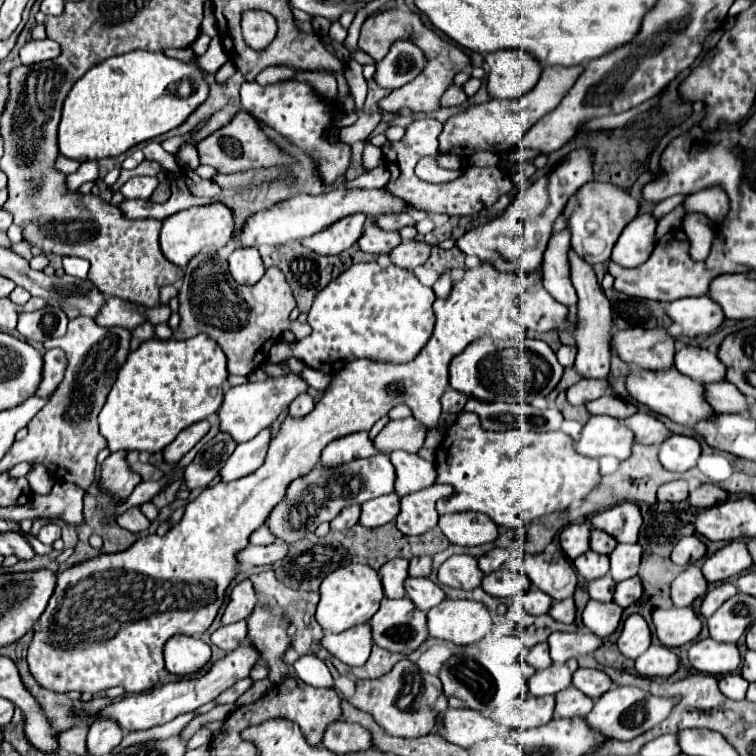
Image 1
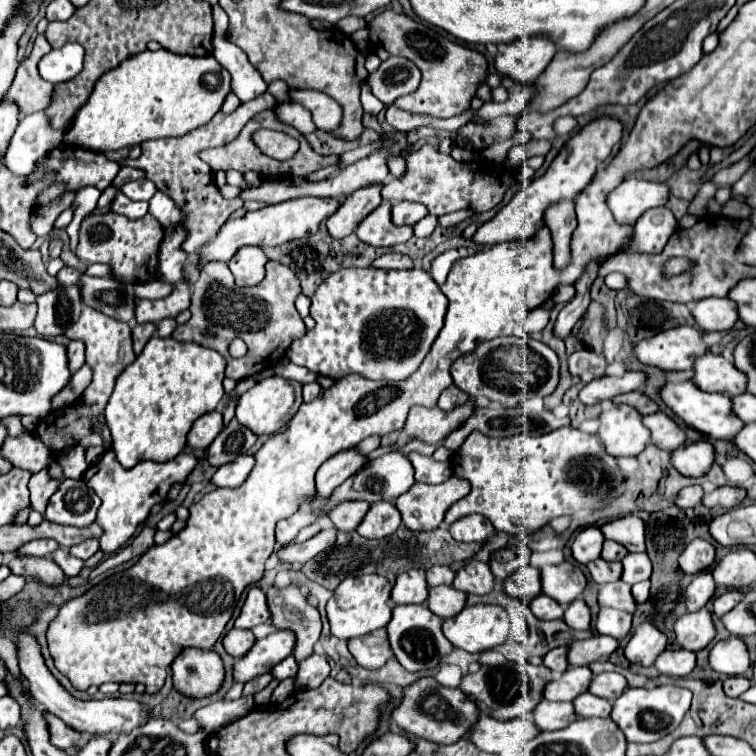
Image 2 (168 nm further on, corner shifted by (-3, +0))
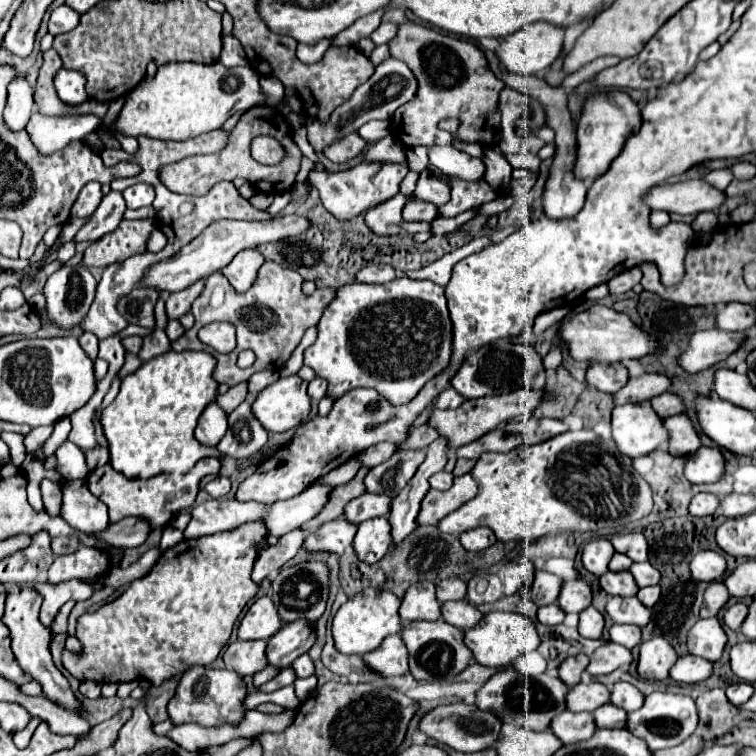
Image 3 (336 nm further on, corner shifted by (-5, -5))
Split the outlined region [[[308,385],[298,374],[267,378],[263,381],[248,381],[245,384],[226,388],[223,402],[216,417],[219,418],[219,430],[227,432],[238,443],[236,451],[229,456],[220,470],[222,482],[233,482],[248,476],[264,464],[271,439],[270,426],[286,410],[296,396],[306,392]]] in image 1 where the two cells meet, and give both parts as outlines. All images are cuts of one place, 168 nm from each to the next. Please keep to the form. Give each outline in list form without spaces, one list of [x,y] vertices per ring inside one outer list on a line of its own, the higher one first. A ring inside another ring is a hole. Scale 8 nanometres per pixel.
[[[298,374],[267,378],[263,381],[248,381],[245,384],[226,388],[223,402],[216,417],[219,418],[219,430],[227,432],[237,443],[256,437],[260,431],[270,428],[274,420],[286,410],[296,396],[306,392],[308,385]]]
[[[266,428],[256,437],[246,442],[238,443],[236,451],[229,456],[220,470],[222,482],[233,482],[243,476],[248,476],[264,464],[271,439],[271,430]]]

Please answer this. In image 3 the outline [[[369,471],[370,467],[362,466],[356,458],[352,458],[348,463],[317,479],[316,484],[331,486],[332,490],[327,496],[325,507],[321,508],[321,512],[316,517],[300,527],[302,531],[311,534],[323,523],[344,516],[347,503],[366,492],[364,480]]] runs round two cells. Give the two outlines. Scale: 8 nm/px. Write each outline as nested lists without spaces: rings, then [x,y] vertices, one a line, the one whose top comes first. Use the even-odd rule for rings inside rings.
[[[352,458],[348,463],[344,463],[344,465],[337,467],[336,470],[329,471],[324,477],[317,479],[316,484],[328,485],[331,488],[344,485],[356,475],[361,466],[356,458]]]
[[[361,466],[359,471],[357,471],[356,475],[353,476],[349,482],[332,488],[327,496],[325,507],[321,508],[321,512],[318,513],[316,517],[313,517],[313,519],[300,527],[302,531],[311,534],[314,529],[319,528],[323,523],[344,516],[344,510],[347,503],[349,503],[351,499],[355,499],[366,492],[364,480],[365,476],[369,474],[369,471],[370,467]]]

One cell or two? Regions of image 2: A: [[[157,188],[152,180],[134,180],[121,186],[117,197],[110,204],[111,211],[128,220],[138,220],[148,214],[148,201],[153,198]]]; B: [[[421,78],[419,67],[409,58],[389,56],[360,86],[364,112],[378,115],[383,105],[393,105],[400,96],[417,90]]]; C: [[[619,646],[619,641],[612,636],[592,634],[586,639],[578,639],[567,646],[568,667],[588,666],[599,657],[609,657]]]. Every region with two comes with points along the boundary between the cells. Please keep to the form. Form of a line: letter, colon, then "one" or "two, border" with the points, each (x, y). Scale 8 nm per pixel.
A: two, border (119, 191), (133, 200), (147, 201)
B: two, border (367, 80), (370, 91), (384, 104)
C: one

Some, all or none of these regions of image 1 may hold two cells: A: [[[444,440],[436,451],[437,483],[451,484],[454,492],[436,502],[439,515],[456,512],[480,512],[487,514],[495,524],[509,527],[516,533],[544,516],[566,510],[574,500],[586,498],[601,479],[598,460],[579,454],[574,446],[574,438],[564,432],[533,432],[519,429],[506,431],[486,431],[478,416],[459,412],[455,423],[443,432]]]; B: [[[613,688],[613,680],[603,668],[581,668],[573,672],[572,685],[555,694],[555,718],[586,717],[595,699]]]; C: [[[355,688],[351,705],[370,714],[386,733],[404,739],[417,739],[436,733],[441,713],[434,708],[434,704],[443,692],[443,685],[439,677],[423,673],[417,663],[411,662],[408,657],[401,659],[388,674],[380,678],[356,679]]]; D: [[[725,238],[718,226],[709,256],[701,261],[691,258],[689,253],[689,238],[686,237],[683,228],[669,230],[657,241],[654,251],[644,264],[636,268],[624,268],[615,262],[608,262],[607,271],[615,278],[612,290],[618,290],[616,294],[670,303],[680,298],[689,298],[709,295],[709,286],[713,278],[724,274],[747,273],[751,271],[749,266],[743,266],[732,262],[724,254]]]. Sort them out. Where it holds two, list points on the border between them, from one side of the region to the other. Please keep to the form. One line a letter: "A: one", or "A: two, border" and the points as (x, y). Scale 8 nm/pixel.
A: one
B: two, border (572, 685), (584, 693), (595, 698)
C: one
D: one

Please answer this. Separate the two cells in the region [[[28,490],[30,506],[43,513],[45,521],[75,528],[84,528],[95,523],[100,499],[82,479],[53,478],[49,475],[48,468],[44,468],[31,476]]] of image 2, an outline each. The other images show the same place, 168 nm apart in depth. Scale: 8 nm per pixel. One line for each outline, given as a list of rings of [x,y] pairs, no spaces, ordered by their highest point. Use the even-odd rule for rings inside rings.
[[[48,468],[33,474],[28,482],[30,493],[30,506],[40,513],[44,513],[49,498],[59,488],[64,477],[53,478],[49,475]]]
[[[64,478],[44,511],[45,521],[84,528],[95,523],[100,499],[82,479]]]

